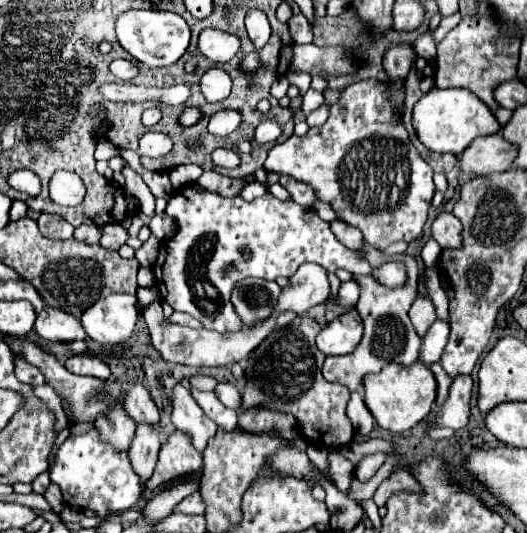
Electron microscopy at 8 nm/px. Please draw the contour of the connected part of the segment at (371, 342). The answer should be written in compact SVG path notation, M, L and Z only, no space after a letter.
M362 244L364 256L370 262L372 268L380 268L384 262L402 262L406 266L406 284L402 288L382 288L382 284L370 274L370 276L354 276L360 282L360 300L356 304L358 314L364 320L364 336L360 344L356 346L354 352L344 354L344 356L328 356L322 374L328 382L338 382L344 384L348 390L358 390L362 386L362 376L370 372L380 372L382 366L390 362L398 364L414 364L420 356L420 336L416 334L410 318L408 318L408 308L412 306L418 290L418 264L412 256L406 254L396 254L396 256L384 256L380 250L374 250L370 244Z

